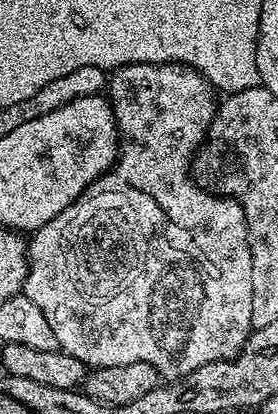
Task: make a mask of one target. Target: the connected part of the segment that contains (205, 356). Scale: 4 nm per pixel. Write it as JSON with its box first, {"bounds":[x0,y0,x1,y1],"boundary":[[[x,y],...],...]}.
{"bounds":[22,63,254,379],"boundary":[[[179,63],[123,65],[107,78],[106,96],[112,106],[112,113],[116,116],[116,128],[120,130],[120,152],[116,164],[102,174],[70,208],[31,234],[27,242],[28,274],[22,293],[30,299],[30,303],[34,303],[34,307],[38,307],[38,311],[42,311],[42,315],[46,315],[46,323],[50,323],[50,328],[54,331],[57,346],[65,353],[74,355],[74,359],[82,359],[85,367],[101,369],[126,363],[150,363],[161,378],[182,379],[190,371],[206,363],[229,361],[230,358],[237,357],[240,348],[248,341],[248,334],[253,330],[254,283],[246,215],[232,197],[221,197],[212,191],[207,193],[187,177],[194,154],[203,146],[208,128],[212,125],[218,97],[212,84],[197,69]]]}

